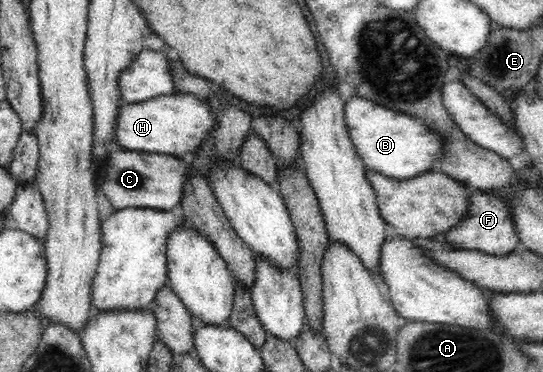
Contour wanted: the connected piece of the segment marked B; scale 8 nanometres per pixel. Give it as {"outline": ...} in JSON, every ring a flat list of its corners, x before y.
{"outline":[[351,92,345,103,347,129,367,171,374,170,394,179,410,179,420,171,437,170,435,160,441,153,441,138,422,120,379,106]]}

